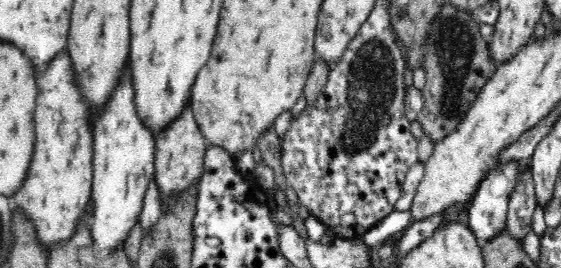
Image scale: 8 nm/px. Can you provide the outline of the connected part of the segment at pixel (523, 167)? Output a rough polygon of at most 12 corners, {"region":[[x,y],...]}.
{"region":[[520,161],[507,229],[519,241],[532,227],[537,197],[530,162]]}

